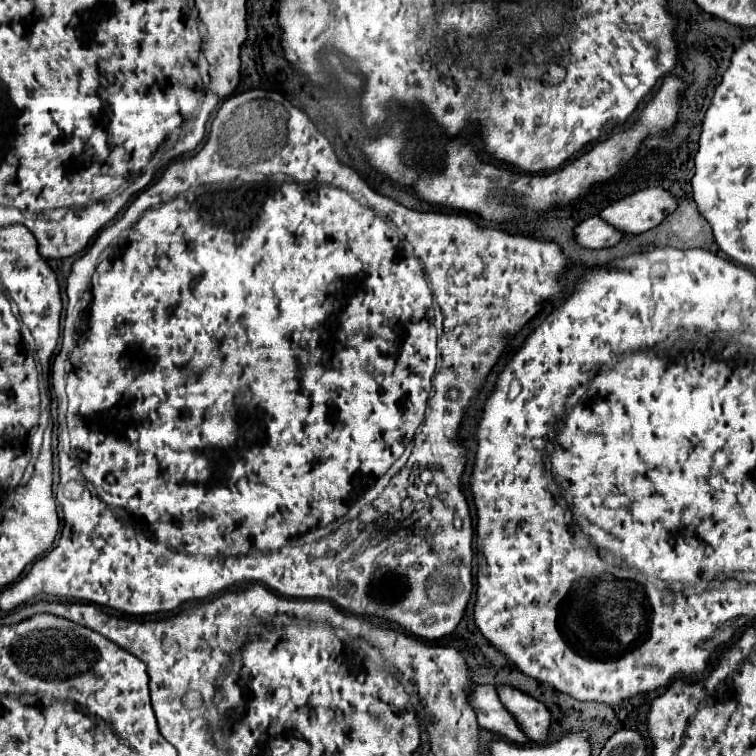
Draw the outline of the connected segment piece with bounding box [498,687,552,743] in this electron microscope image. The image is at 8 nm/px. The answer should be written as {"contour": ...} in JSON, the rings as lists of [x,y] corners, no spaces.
{"contour":[[[498,687],[498,695],[502,705],[508,711],[512,711],[518,725],[532,741],[544,743],[548,739],[552,715],[540,701],[536,701],[526,693],[520,693],[514,687]]]}

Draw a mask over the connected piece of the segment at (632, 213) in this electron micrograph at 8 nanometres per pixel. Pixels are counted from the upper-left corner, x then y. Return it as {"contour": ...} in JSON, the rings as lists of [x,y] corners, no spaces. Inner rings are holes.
{"contour":[[[646,187],[612,203],[600,213],[600,217],[620,231],[638,235],[658,227],[676,207],[678,201],[670,191],[662,187]]]}

